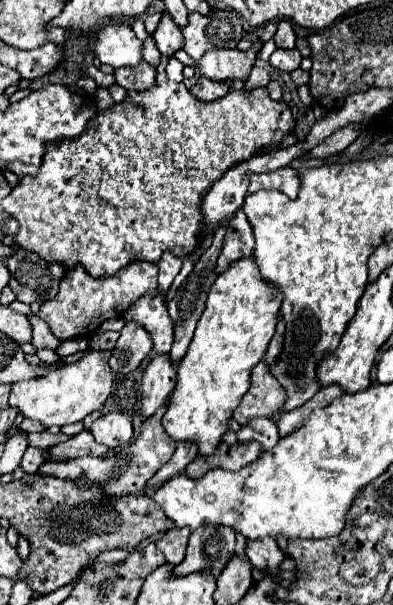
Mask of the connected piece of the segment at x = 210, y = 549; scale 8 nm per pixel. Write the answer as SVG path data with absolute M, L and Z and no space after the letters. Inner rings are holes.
M201 527L191 533L185 561L175 567L177 577L209 569L215 577L235 553L235 531L231 527Z

